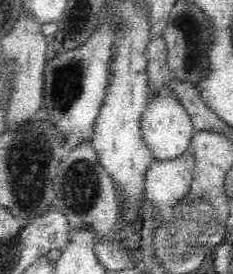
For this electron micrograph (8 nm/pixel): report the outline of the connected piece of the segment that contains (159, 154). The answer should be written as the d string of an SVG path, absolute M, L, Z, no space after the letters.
M164 86L154 92L154 95L151 94L148 97L146 109L144 109L141 119L142 137L154 159L170 161L170 159L186 153L186 149L191 145L191 139L195 134L194 127L190 115L178 97L175 97L175 93L170 87Z

